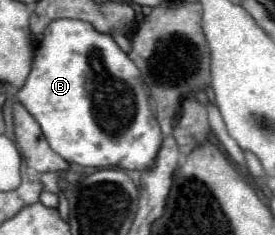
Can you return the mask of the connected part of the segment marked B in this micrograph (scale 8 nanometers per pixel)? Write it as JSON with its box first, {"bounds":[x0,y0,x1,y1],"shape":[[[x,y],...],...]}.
{"bounds":[17,18,161,170],"shape":[[[61,18],[47,26],[45,38],[37,48],[33,70],[25,86],[17,90],[17,100],[39,122],[49,146],[71,164],[149,170],[149,166],[153,166],[153,158],[157,158],[157,150],[161,148],[159,122],[155,118],[149,90],[141,82],[141,72],[109,34],[93,30],[93,26],[83,20]]]}

